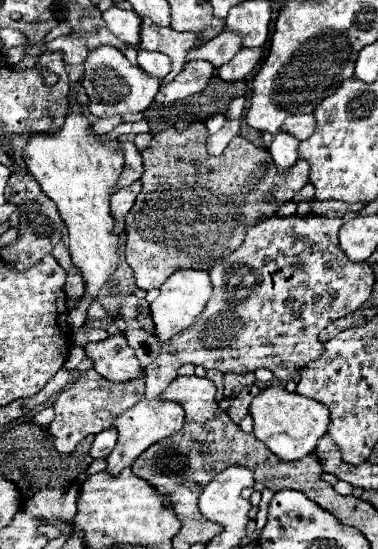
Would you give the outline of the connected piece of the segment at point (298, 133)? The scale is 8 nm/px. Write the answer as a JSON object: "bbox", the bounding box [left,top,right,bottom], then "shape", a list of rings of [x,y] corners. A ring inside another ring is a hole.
{"bbox":[282,114,314,140],"shape":[[[306,114],[306,116],[290,116],[282,122],[282,132],[298,138],[298,140],[306,140],[310,136],[310,132],[314,132],[314,116]]]}

